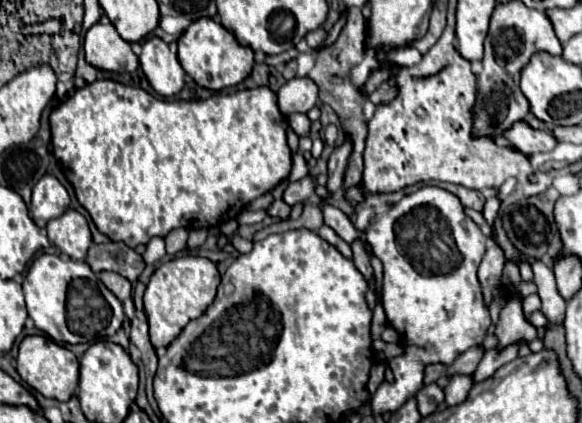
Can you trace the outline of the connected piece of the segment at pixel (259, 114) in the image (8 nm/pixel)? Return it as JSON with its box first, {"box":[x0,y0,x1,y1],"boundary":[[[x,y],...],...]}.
{"box":[51,79,291,247],"boundary":[[[97,79],[89,83],[83,89],[77,89],[63,105],[59,105],[51,113],[51,145],[53,145],[53,155],[59,161],[67,181],[75,189],[75,197],[79,203],[89,211],[93,223],[97,229],[107,235],[111,241],[123,241],[129,247],[137,247],[139,243],[147,243],[151,237],[159,235],[165,237],[169,231],[177,227],[215,227],[221,225],[227,219],[235,219],[241,213],[241,207],[249,205],[253,199],[269,193],[275,185],[279,185],[283,179],[289,177],[291,171],[291,151],[287,147],[287,137],[285,137],[285,119],[277,107],[277,95],[269,87],[255,87],[255,89],[245,89],[237,91],[235,95],[213,95],[209,99],[194,100],[166,100],[155,99],[143,89],[137,87],[127,87],[111,79]]]}

